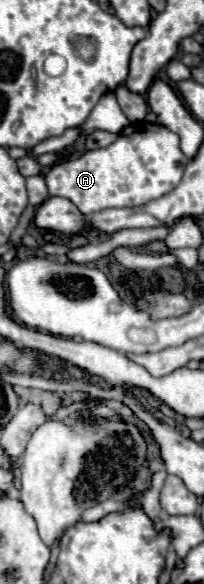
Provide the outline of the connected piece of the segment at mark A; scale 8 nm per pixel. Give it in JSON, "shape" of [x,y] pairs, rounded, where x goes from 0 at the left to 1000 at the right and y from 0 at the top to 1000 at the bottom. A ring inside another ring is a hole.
{"shape":[[[657,209],[539,250],[431,257],[392,271],[265,281],[225,298],[225,318],[245,336],[333,339],[402,366],[451,366],[520,356],[696,353],[843,329],[892,308],[912,281],[922,274],[873,253],[873,233],[853,226],[784,212]]]}

